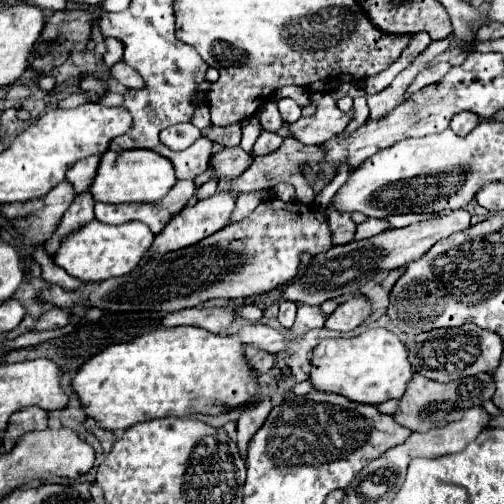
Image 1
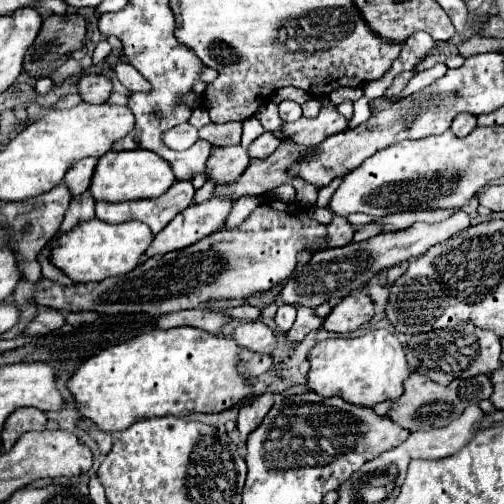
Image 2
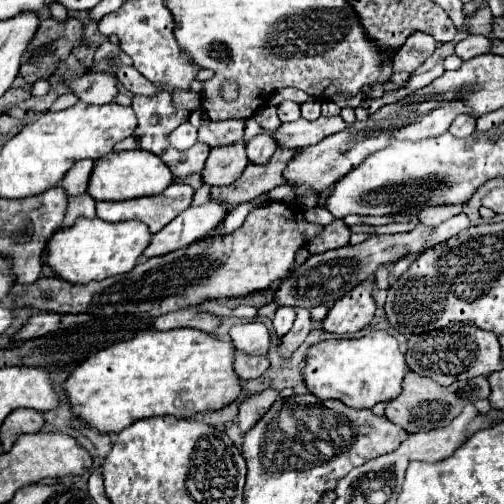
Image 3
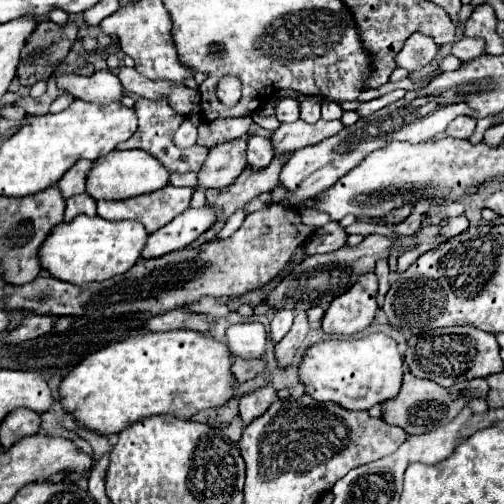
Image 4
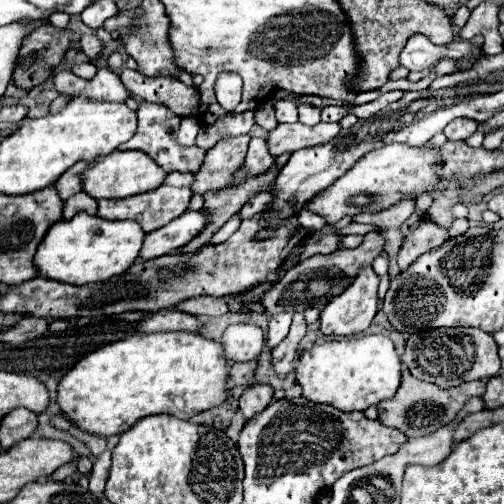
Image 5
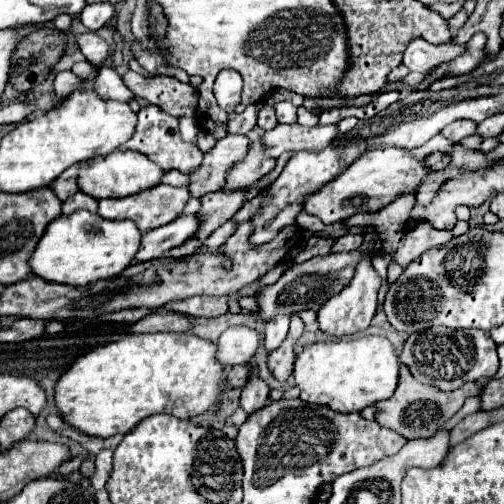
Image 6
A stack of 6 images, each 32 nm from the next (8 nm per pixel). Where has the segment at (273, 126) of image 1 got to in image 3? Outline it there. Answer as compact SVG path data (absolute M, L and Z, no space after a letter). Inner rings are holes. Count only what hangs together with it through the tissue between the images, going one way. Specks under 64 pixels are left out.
M266 104L264 108L258 108L254 118L258 120L258 124L268 130L268 132L276 132L276 128L280 128L280 118L278 118L278 112L276 112L276 106L270 106Z

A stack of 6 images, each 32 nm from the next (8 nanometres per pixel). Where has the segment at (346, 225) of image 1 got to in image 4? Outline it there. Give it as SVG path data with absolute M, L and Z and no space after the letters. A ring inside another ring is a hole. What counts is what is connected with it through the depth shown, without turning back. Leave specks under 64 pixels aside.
M330 222L326 226L322 226L316 236L312 236L306 242L306 254L322 254L322 252L332 252L338 250L346 244L348 234L346 230L340 226L340 222Z

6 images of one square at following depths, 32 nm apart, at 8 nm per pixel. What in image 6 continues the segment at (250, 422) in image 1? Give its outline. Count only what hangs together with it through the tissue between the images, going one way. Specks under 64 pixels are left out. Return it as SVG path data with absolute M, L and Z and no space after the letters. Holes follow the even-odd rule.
M252 366L252 378L250 378L250 382L244 386L244 390L242 390L240 406L242 406L244 412L250 416L252 412L258 412L258 410L264 408L266 404L270 404L270 388L268 388L268 384L264 384L264 382L256 376L256 366Z

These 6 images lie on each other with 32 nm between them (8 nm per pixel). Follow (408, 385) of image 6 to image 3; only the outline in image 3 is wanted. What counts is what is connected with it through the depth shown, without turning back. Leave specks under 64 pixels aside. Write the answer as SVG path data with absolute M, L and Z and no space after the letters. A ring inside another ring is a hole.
M408 372L408 376L402 382L402 394L396 400L388 402L386 408L386 418L398 426L402 426L406 432L426 432L432 428L442 428L448 422L452 422L464 406L474 404L476 400L488 398L490 396L490 384L486 376L478 376L472 380L460 380L456 384L440 386L436 382L432 382L430 378L424 376L416 376L414 372Z

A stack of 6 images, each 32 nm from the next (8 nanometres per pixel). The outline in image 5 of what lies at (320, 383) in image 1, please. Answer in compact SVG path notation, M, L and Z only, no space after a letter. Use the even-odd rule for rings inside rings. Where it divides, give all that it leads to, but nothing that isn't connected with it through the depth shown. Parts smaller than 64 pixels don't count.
M370 334L350 340L316 342L304 350L296 366L296 378L302 394L320 404L332 404L338 410L366 410L382 400L388 400L400 388L402 362L394 342L384 334Z

